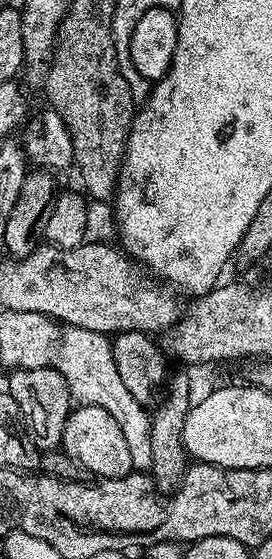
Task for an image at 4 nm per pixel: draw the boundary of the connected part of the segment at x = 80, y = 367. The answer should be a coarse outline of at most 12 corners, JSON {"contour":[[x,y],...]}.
{"contour":[[67,326],[52,365],[75,404],[108,409],[138,473],[154,464],[147,408],[105,334]]}

